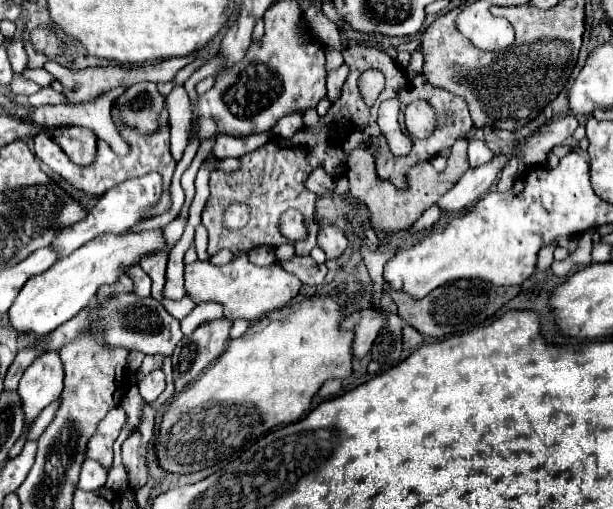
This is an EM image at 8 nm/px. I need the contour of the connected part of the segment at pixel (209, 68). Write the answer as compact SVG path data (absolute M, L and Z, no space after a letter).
M215 57L218 58L213 58L211 61L198 68L183 84L190 98L190 102L193 105L197 104L198 94L195 90L197 83L207 77L215 77L224 65L225 60L223 57Z

